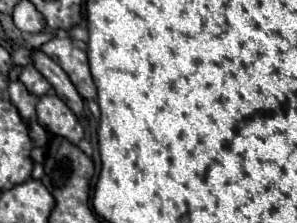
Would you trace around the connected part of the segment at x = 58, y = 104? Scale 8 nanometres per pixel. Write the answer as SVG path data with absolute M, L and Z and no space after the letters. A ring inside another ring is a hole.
M46 94L38 98L36 116L40 126L56 136L68 138L72 144L78 144L84 136L84 128L78 122L76 114L56 94Z

